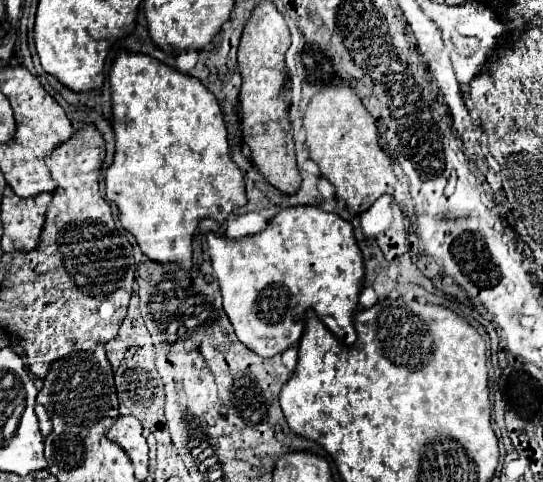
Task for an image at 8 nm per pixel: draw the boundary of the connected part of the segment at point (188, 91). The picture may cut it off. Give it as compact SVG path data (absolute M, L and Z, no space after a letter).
M120 49L118 55L114 57L112 65L110 65L110 93L112 93L112 129L114 129L114 137L116 137L116 153L114 153L114 161L110 167L106 167L104 171L104 185L106 185L106 199L112 201L118 207L118 215L120 215L120 223L126 231L130 231L142 253L158 263L180 263L184 269L190 269L192 265L192 235L196 231L196 225L200 219L210 217L216 219L218 223L222 223L234 207L238 205L246 205L246 191L244 191L244 179L240 169L236 167L236 163L230 159L230 149L228 149L228 135L226 135L226 127L224 127L224 119L222 119L222 111L220 105L216 101L216 97L202 85L202 81L198 77L180 73L174 67L168 67L164 63L160 63L158 59L152 59L144 53L130 53Z

